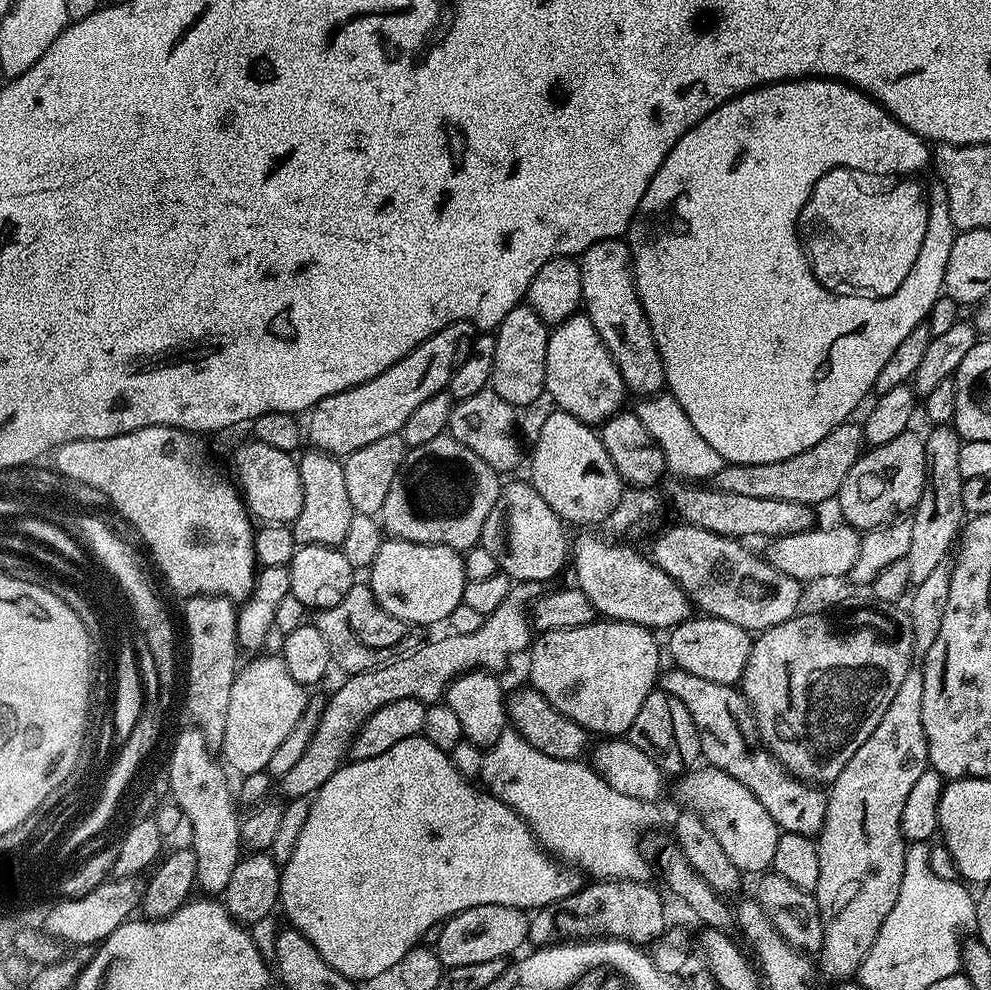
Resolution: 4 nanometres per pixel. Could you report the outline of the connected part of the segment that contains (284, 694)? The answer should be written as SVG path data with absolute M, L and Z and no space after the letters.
M279 655L263 656L237 671L230 690L230 710L226 710L226 734L219 747L219 751L224 752L223 763L233 773L240 772L241 777L267 769L274 750L278 750L278 746L286 742L286 734L298 726L310 699L309 693L304 693L307 692L305 685L290 678L284 659Z

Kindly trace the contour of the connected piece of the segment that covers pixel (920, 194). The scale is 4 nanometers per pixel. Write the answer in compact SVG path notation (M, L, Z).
M831 168L826 174L822 174L822 178L818 178L798 221L798 235L818 283L826 290L833 292L835 296L874 298L875 300L886 298L891 292L898 290L898 286L902 286L902 282L906 282L906 274L910 274L910 266L914 266L914 262L918 258L918 250L922 250L922 238L926 238L926 226L928 225L929 203L926 188L924 192L923 186L912 176L883 176L882 174L870 174L866 170L857 168Z

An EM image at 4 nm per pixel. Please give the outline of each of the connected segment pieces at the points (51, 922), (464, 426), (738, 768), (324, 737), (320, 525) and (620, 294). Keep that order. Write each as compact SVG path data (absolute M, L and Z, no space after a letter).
M139 875L108 878L86 895L72 898L73 901L70 904L61 904L51 909L48 912L46 932L49 936L54 936L57 940L67 942L69 945L70 943L99 945L107 936L114 934L118 926L133 919L135 912L132 911L135 908L137 911L141 907L144 887Z
M489 386L483 388L478 394L474 394L465 400L457 400L453 403L448 432L466 450L474 450L482 462L486 462L495 472L507 474L512 472L520 464L520 440L516 437L517 409L500 397Z
M675 666L669 669L659 677L659 691L674 694L674 698L678 698L678 702L690 710L690 718L694 718L694 726L698 730L701 757L711 767L742 782L742 786L746 786L746 790L750 790L750 794L754 794L754 798L758 798L758 802L770 810L770 818L774 818L781 832L819 837L826 819L827 795L815 783L784 771L776 757L762 746L754 713L743 691L731 684L698 678L698 674L690 674Z
M536 582L517 583L510 590L510 594L506 594L502 606L498 606L498 610L494 610L489 616L485 616L482 626L474 633L447 634L448 636L434 641L433 644L421 643L420 647L389 660L387 664L380 664L377 668L371 668L365 672L354 672L344 678L344 681L340 684L340 689L332 697L327 697L324 700L324 709L320 715L320 721L302 754L302 758L298 758L298 762L294 762L294 766L290 766L290 770L286 770L286 774L279 777L278 784L280 784L280 792L284 795L284 798L303 800L315 796L317 790L326 782L326 778L330 778L330 774L338 771L349 759L354 748L356 735L360 733L360 727L378 710L382 710L382 706L402 698L421 700L426 706L435 704L448 691L448 683L456 679L457 676L473 670L500 670L496 668L502 667L511 656L518 655L524 647L525 651L534 636L528 607L531 601L541 595L542 589L540 588L541 585Z
M307 450L298 456L300 477L302 478L302 510L290 527L297 545L330 544L340 546L346 538L354 515L350 497L346 494L346 474L343 463L328 452Z
M623 239L594 242L586 249L578 260L582 274L583 303L586 314L591 317L604 345L614 358L618 370L624 379L625 389L629 393L637 392L637 397L655 396L665 387L664 367L658 354L658 346L654 342L654 334L650 330L650 322L644 313L640 295L636 289L636 277L632 275L632 250Z

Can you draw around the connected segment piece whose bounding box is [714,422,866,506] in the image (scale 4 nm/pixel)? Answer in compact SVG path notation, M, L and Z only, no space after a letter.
M845 422L830 430L830 434L826 434L822 442L810 446L810 450L794 454L794 458L769 464L725 463L723 470L714 477L714 484L719 491L742 494L742 498L770 498L817 506L816 504L824 504L827 500L835 501L839 497L842 482L846 482L846 474L850 474L865 448L863 427Z

